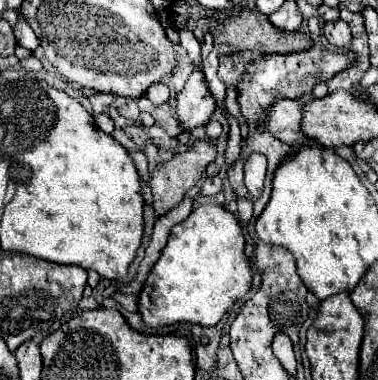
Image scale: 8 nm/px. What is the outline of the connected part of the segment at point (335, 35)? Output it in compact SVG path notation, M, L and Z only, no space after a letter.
M335 21L335 23L327 23L323 27L323 33L327 37L327 41L331 45L335 45L337 49L349 49L351 47L351 41L353 41L353 35L351 35L351 27L345 23L345 21Z

